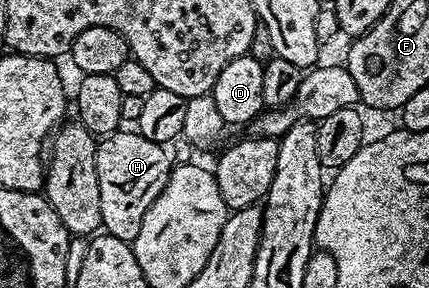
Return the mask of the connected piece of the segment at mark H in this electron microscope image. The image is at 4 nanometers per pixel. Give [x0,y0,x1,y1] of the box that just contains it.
[97,129,171,244]

